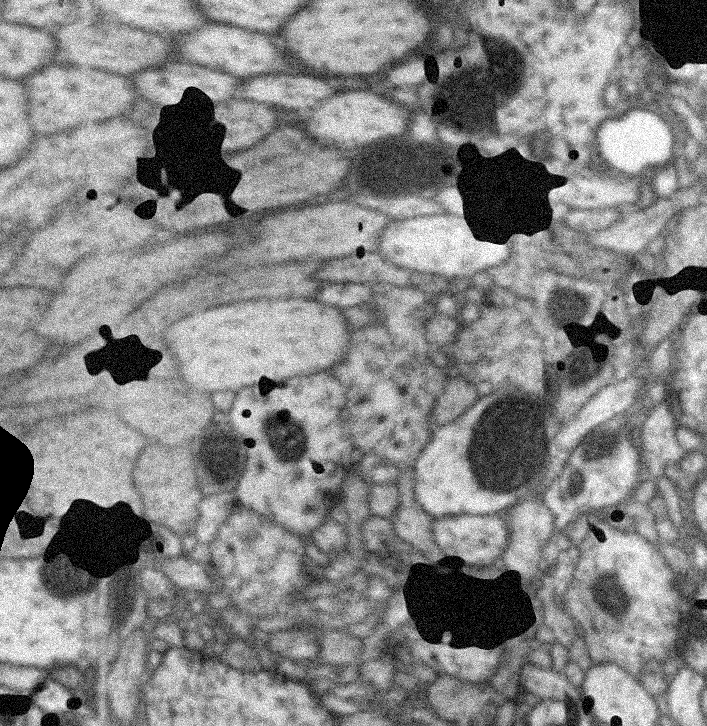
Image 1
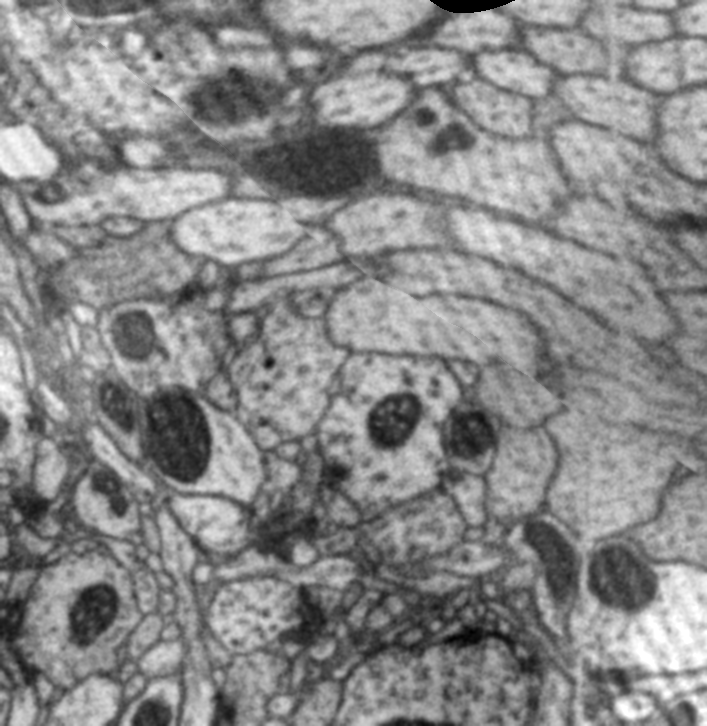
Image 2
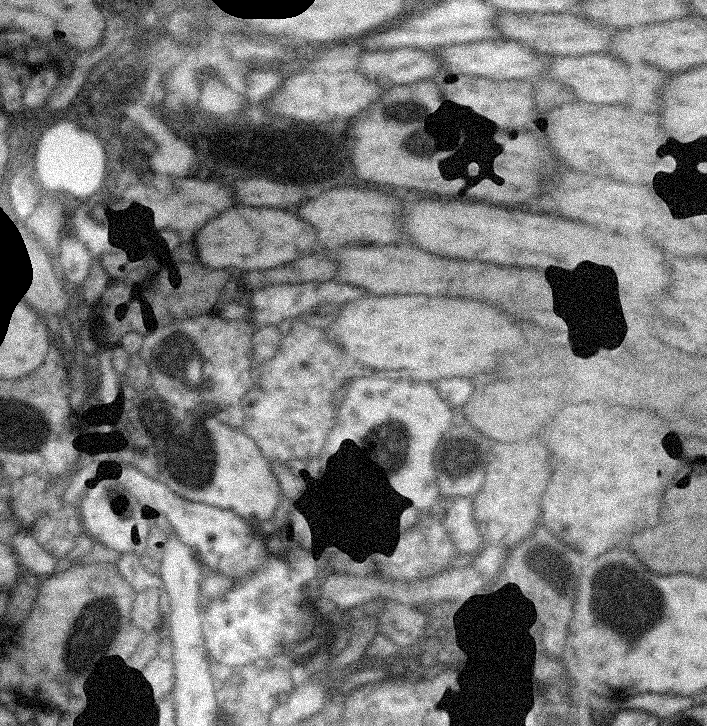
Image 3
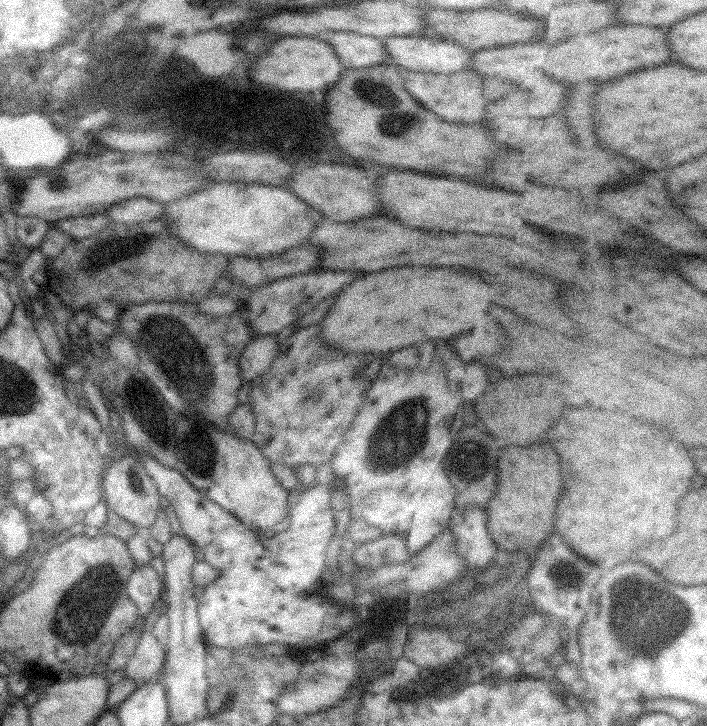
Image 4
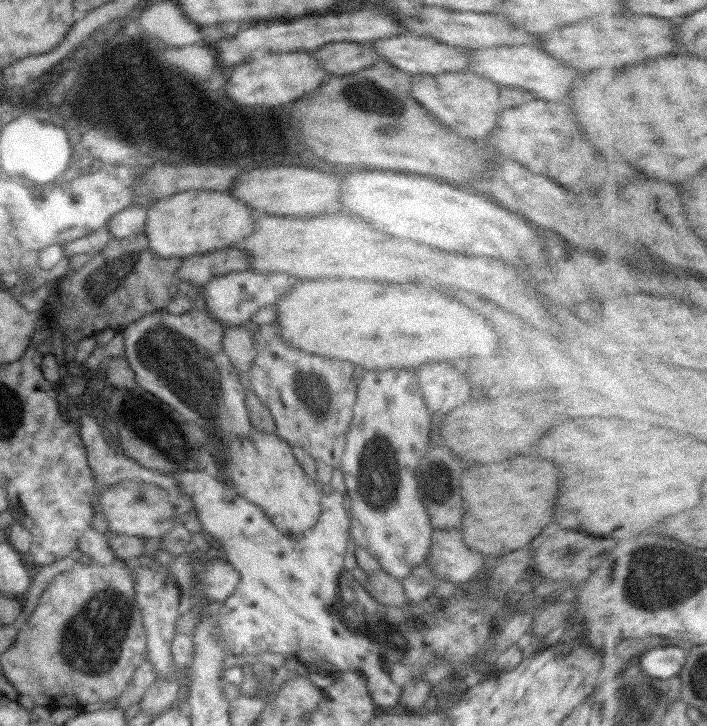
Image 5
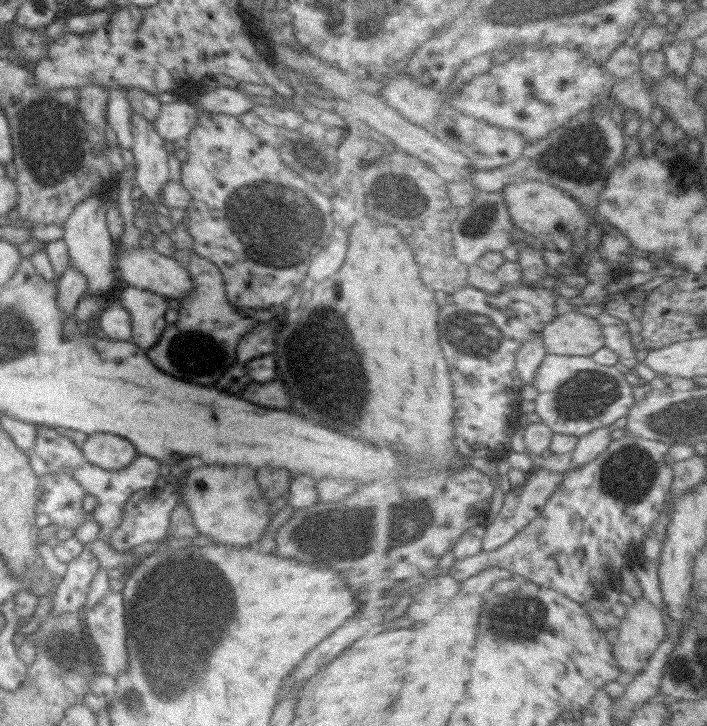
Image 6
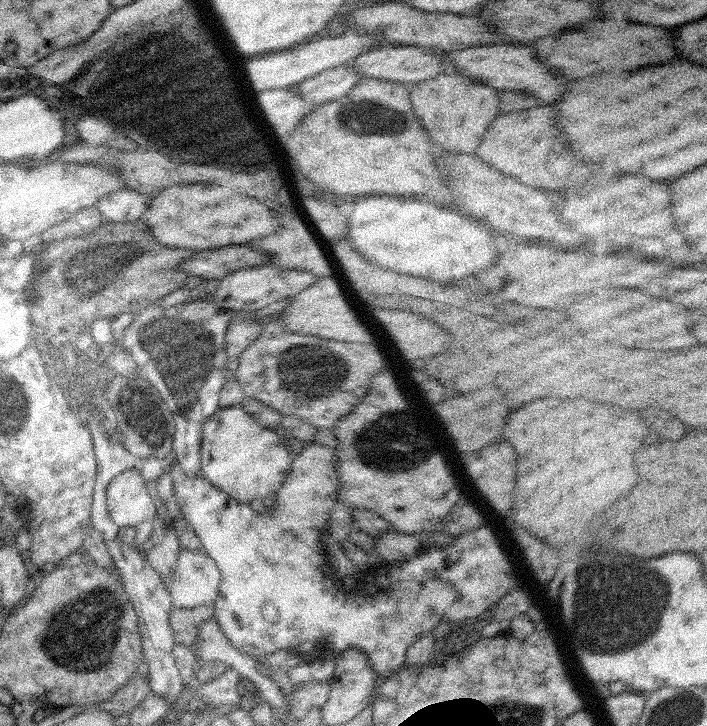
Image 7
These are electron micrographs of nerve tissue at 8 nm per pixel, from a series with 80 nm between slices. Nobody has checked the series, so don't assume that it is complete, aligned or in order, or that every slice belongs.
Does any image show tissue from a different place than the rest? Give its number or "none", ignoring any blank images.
6

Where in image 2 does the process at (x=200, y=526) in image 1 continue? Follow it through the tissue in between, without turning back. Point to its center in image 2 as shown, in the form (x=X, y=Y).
(x=466, y=490)

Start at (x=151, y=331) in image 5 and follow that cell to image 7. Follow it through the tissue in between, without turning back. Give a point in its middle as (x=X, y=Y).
(x=177, y=345)

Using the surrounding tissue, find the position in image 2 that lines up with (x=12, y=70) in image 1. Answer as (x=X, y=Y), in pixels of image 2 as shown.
(x=682, y=87)

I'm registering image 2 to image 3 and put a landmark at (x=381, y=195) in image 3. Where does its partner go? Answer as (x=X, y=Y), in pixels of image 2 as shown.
(x=394, y=198)

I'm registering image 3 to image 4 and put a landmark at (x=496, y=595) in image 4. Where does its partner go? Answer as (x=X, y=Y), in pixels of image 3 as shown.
(x=476, y=584)

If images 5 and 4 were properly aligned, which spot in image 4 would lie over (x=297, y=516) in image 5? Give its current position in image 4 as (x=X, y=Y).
(x=267, y=518)

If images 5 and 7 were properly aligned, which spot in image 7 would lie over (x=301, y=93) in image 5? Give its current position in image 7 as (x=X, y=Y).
(x=303, y=125)

